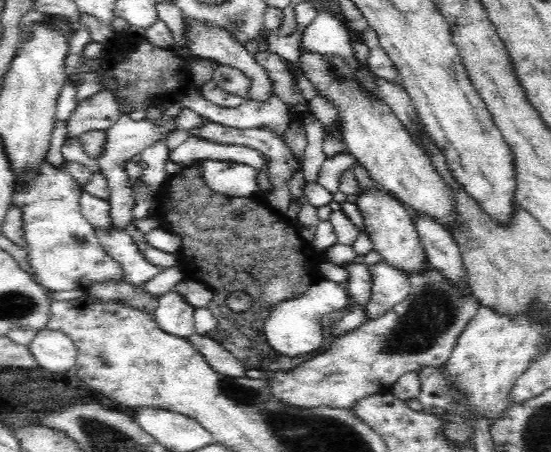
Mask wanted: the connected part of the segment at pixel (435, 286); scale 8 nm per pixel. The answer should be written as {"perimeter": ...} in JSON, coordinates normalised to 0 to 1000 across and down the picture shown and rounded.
{"perimeter":[[[784,593],[775,611],[746,611],[744,626],[744,648],[702,699],[688,708],[668,708],[659,726],[608,750],[586,783],[572,788],[564,801],[546,805],[528,823],[503,823],[499,836],[488,841],[495,847],[503,874],[521,892],[550,896],[550,900],[604,896],[604,900],[633,903],[670,876],[699,874],[728,832],[742,823],[759,827],[768,814],[799,814],[806,808],[822,779],[831,743],[855,712],[869,679],[853,664],[838,664],[808,617]]]}

